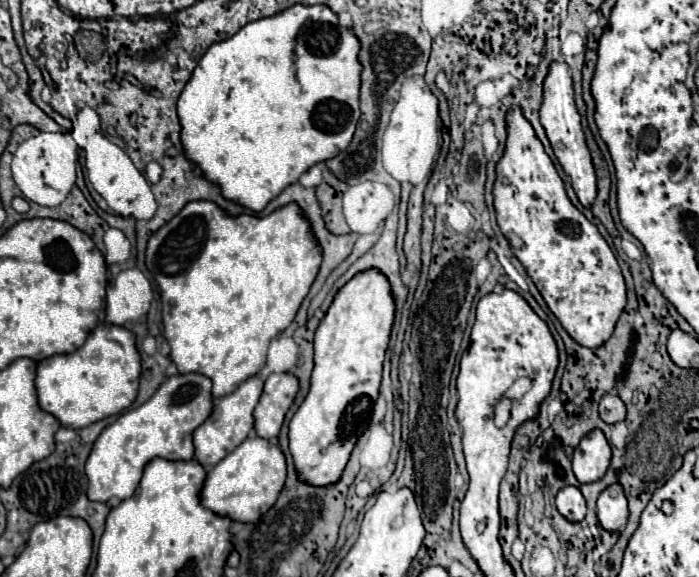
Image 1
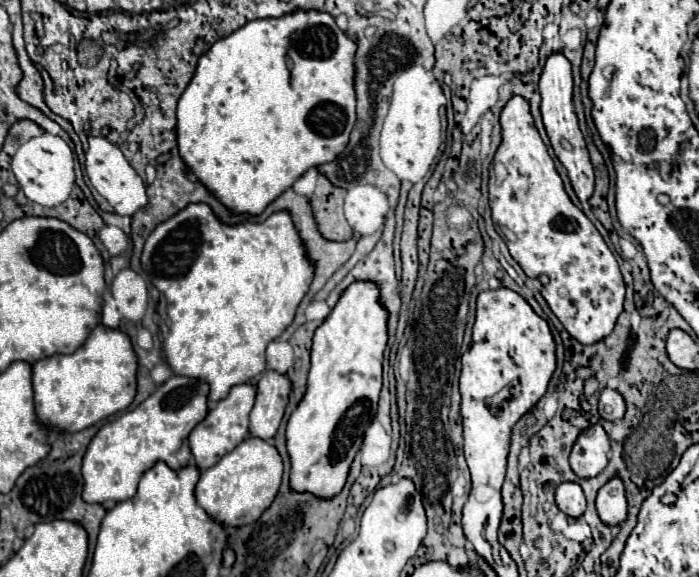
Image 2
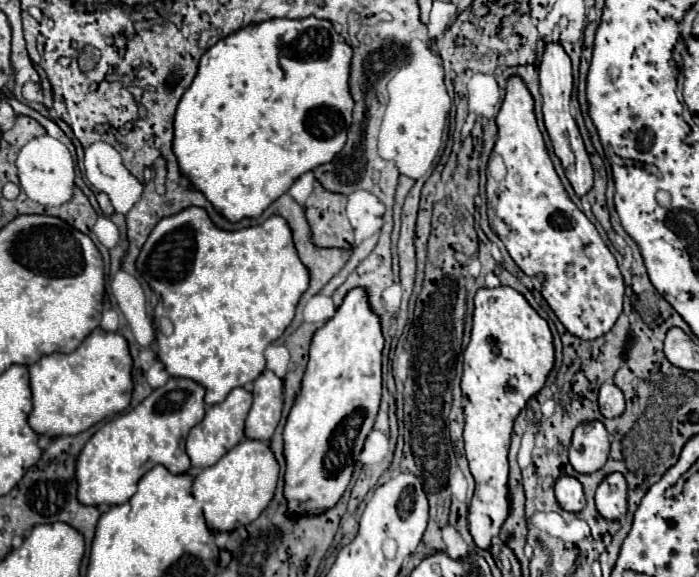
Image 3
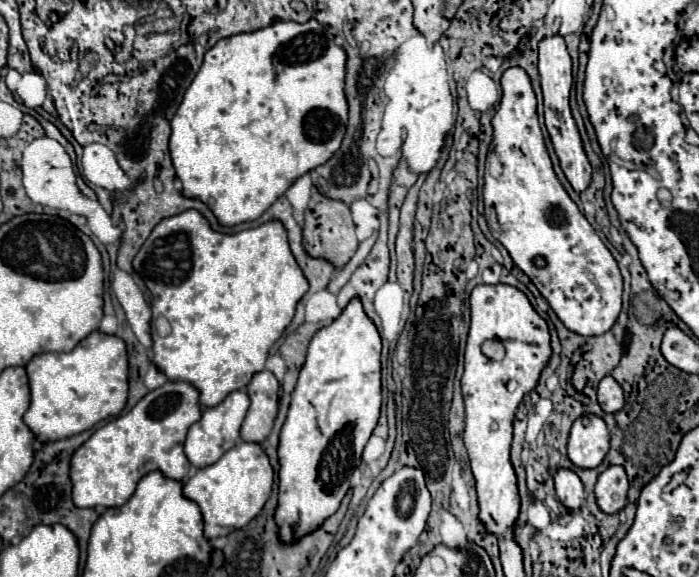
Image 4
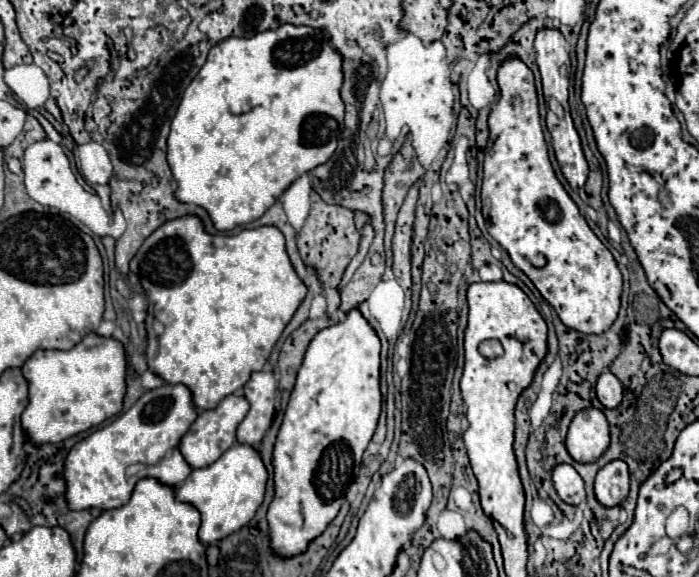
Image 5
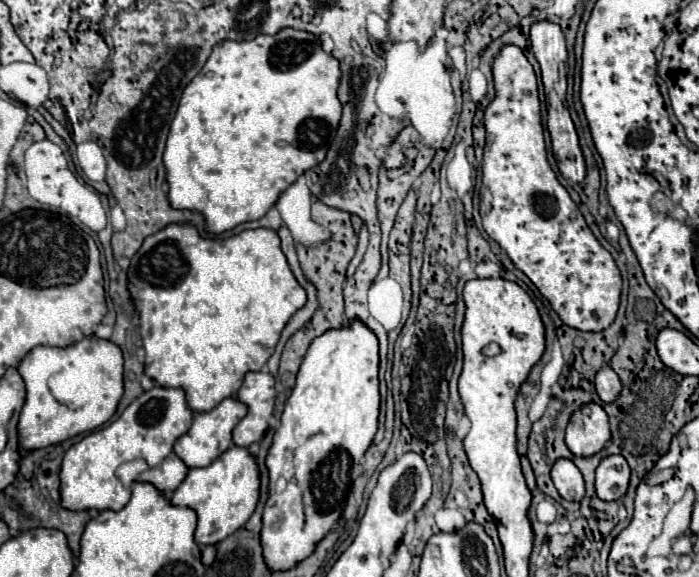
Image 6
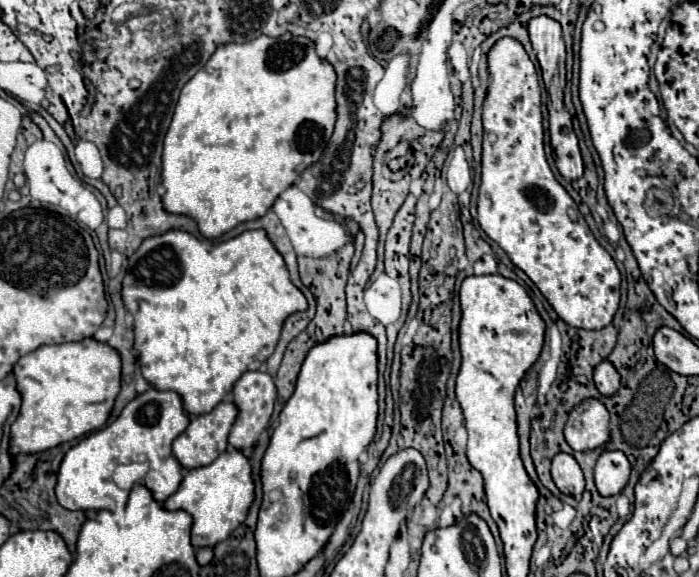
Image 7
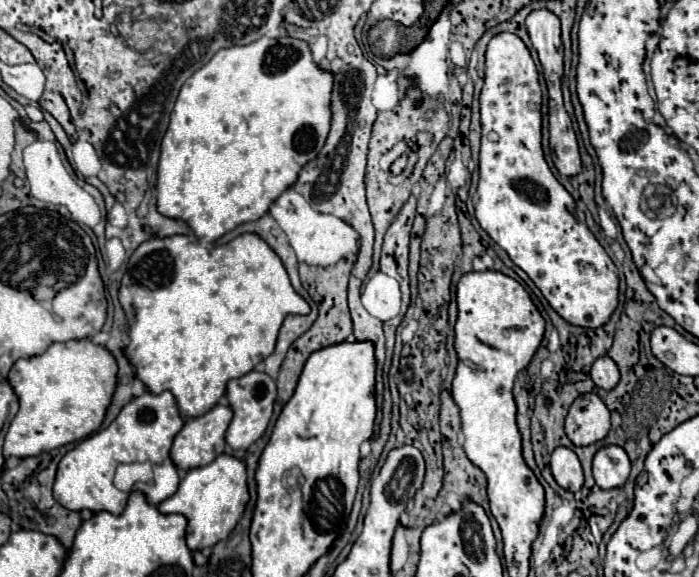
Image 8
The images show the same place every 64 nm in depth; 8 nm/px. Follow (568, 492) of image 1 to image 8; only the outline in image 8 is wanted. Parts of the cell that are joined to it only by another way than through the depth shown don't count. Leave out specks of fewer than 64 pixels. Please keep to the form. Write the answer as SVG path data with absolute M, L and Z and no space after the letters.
M556 448L552 452L550 470L558 486L562 486L568 492L580 492L584 486L582 466L578 456L570 448Z

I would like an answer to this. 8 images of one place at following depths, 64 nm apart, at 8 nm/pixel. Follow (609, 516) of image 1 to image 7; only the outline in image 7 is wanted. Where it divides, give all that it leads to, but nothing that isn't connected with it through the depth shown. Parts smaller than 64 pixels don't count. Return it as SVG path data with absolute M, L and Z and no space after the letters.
M602 452L594 468L596 488L602 496L618 496L630 478L630 462L622 452Z

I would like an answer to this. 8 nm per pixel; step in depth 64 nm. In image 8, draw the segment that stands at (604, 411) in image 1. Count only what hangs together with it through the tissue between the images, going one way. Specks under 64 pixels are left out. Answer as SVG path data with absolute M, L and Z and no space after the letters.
M602 356L602 358L598 358L598 360L594 362L590 376L592 376L592 380L594 380L594 384L596 384L598 388L608 390L608 392L610 392L612 388L616 388L616 384L620 382L618 366L616 366L614 360L608 358L608 356Z

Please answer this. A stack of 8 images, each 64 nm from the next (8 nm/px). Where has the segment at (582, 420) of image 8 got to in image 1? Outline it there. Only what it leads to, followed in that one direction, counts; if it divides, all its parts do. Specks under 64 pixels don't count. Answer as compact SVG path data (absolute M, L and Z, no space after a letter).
M592 430L572 454L572 470L580 484L598 482L610 466L610 444L606 442L602 430Z

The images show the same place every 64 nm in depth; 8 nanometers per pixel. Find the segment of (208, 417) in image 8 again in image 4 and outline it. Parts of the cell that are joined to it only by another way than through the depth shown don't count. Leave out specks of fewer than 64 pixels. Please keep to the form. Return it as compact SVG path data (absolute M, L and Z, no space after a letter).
M236 390L236 392L230 392L218 406L204 408L202 418L188 430L188 436L184 442L184 452L192 466L204 468L214 464L224 452L228 452L240 440L240 426L246 418L248 406L250 406L248 394L242 390Z

